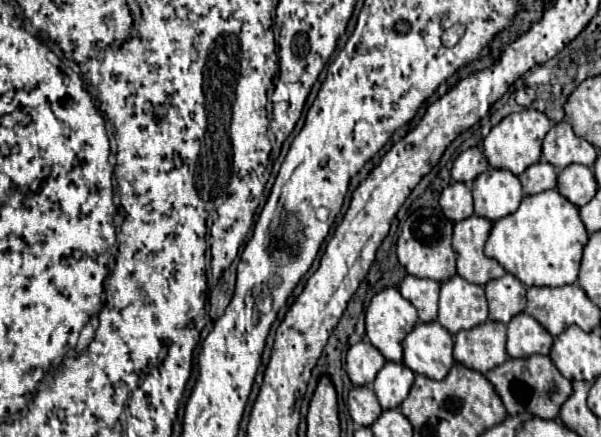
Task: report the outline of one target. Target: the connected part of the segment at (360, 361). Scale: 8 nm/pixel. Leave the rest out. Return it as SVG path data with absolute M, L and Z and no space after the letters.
M357 342L349 348L345 370L355 386L371 386L375 374L383 368L385 356L371 342Z

